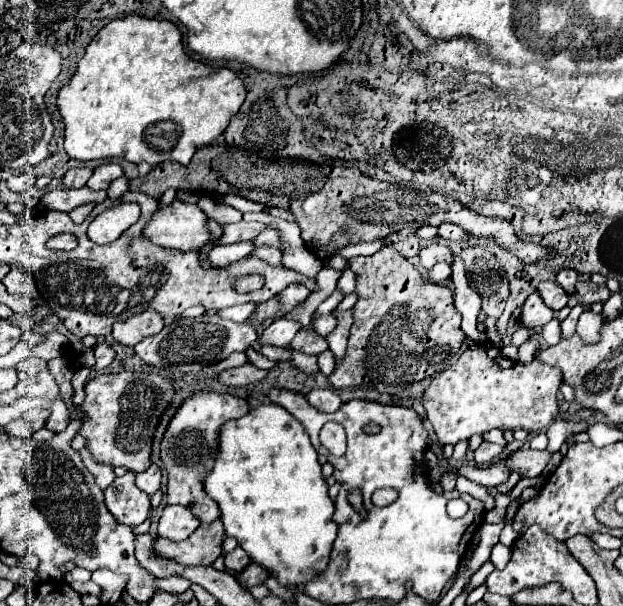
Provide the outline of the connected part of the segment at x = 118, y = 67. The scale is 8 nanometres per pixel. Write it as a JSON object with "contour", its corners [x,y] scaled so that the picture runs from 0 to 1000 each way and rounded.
{"contour":[[[204,26],[204,30],[181,33],[178,40],[165,43],[165,50],[159,50],[159,56],[152,56],[149,69],[136,79],[136,92],[127,99],[124,119],[95,149],[91,178],[95,178],[95,188],[98,188],[101,205],[104,205],[104,251],[111,254],[111,261],[140,267],[140,264],[197,257],[201,264],[217,267],[217,271],[223,271],[223,267],[233,264],[242,274],[249,274],[249,271],[258,271],[258,267],[268,267],[268,264],[281,264],[287,271],[307,267],[307,261],[310,261],[310,254],[316,251],[319,241],[329,241],[342,228],[348,228],[352,221],[358,221],[358,215],[364,211],[368,198],[384,185],[390,165],[393,165],[393,142],[390,142],[387,129],[380,125],[380,119],[374,119],[368,112],[342,112],[335,106],[316,102],[316,99],[303,96],[300,89],[294,89],[291,53],[287,53],[287,46],[278,36],[271,36],[271,33],[249,33],[249,30],[230,30],[230,26]]]}

